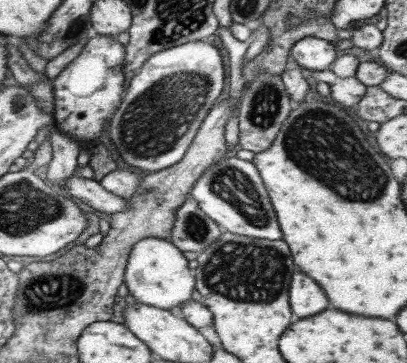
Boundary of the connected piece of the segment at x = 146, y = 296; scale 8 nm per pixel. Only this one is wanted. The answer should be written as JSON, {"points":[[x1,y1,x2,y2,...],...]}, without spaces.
{"points":[[146,237,138,241,130,253,124,281,129,293,141,303,175,311,193,299,197,280,183,250,172,240,158,237]]}

